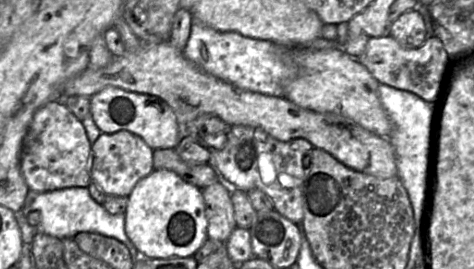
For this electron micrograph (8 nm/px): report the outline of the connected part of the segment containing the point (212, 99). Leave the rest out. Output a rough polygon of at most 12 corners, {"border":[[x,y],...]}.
{"border":[[169,40],[86,68],[61,97],[108,87],[303,138],[355,171],[397,177],[388,138],[338,114],[241,90]]}

